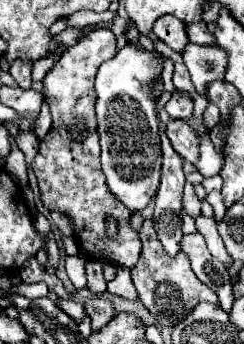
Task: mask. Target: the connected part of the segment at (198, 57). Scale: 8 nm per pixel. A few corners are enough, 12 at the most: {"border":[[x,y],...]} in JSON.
{"border":[[186,46],[184,64],[194,86],[224,78],[226,56],[218,46]]}

